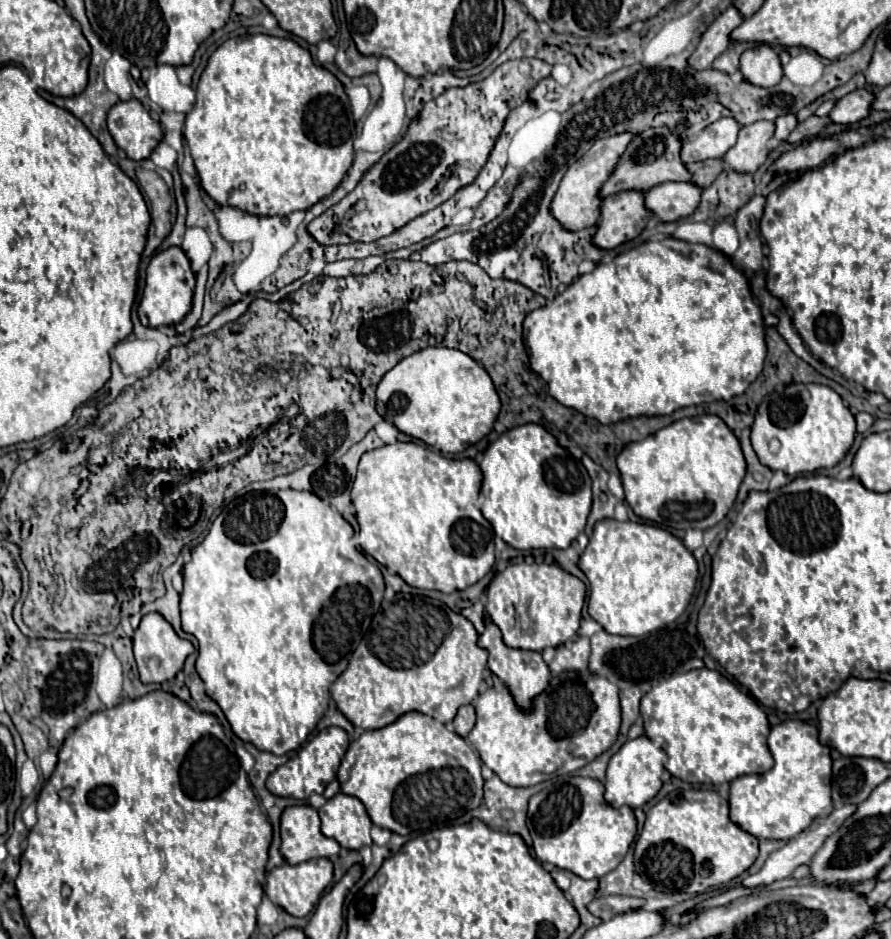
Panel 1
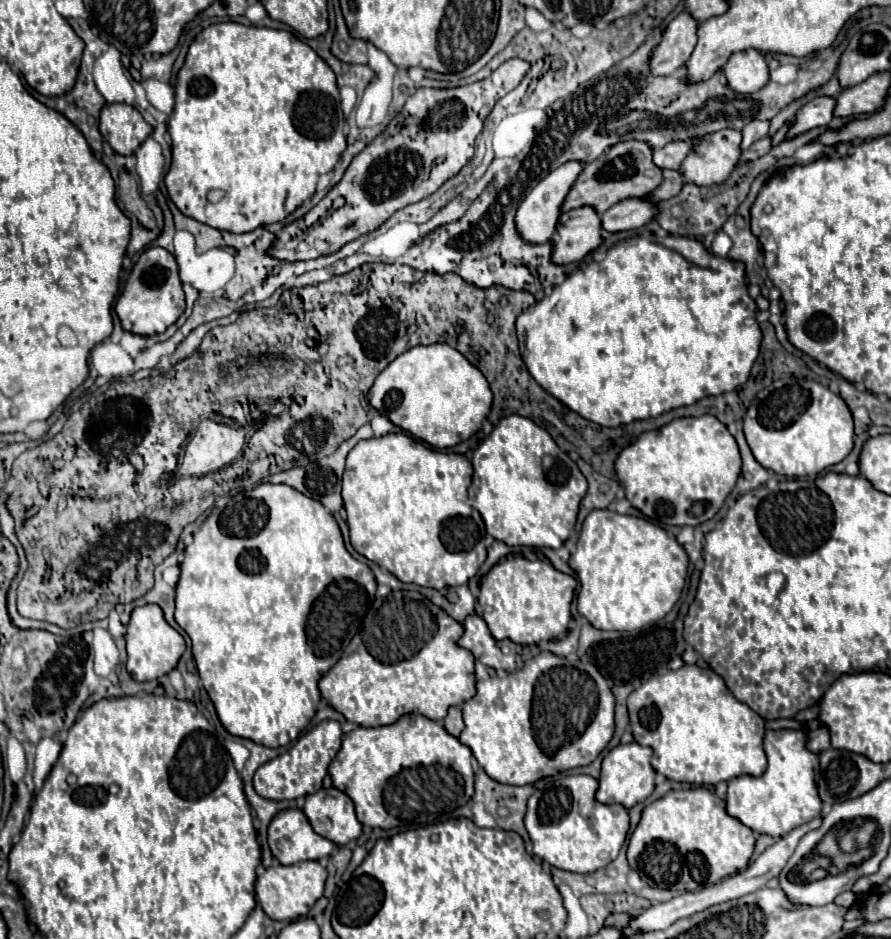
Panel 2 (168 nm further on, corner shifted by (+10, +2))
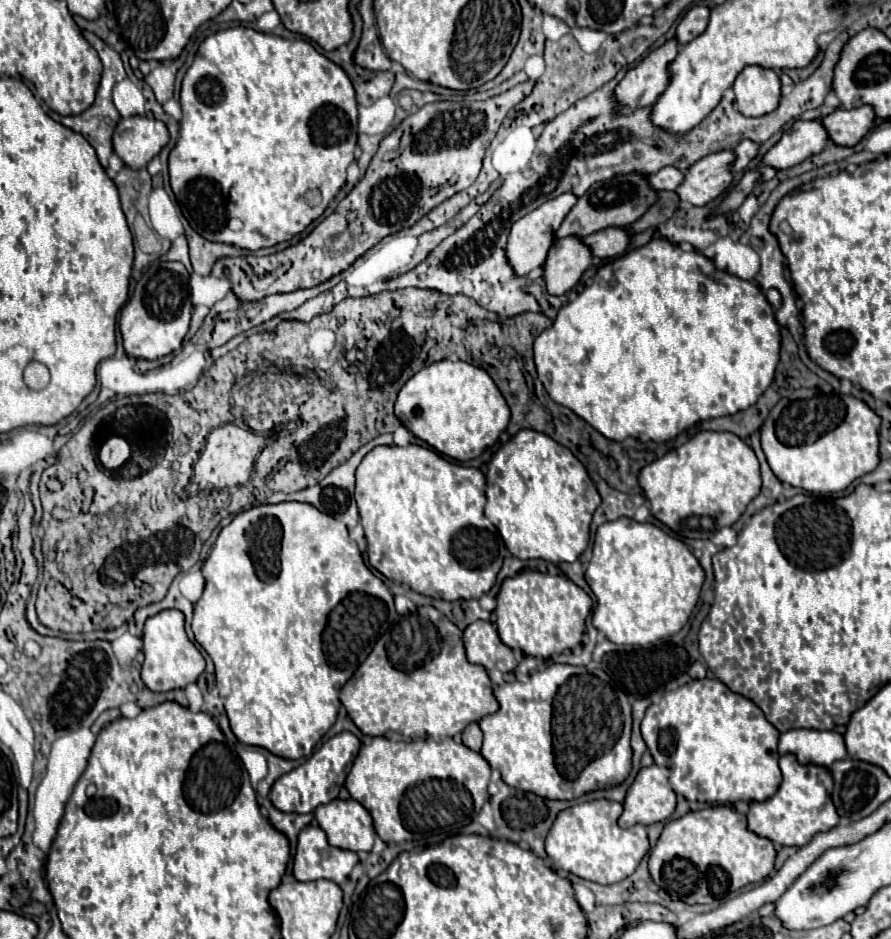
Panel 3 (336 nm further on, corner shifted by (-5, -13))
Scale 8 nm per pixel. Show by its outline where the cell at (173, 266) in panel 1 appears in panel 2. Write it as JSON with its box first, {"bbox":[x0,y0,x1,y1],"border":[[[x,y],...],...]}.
{"bbox":[114,248,186,336],"border":[[[164,248],[144,250],[138,262],[134,264],[134,268],[130,270],[124,290],[120,292],[114,304],[114,312],[118,314],[122,328],[138,336],[162,334],[168,326],[172,326],[178,320],[184,308],[186,308],[186,302],[184,302],[182,282],[178,278],[178,264],[174,256]]]}

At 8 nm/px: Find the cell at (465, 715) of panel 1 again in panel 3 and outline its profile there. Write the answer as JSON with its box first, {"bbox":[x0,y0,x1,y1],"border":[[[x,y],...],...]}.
{"bbox":[463,723,483,751],"border":[[[471,723],[465,727],[463,731],[463,745],[469,747],[471,751],[479,751],[481,749],[481,741],[483,741],[483,733],[479,729],[477,723]]]}

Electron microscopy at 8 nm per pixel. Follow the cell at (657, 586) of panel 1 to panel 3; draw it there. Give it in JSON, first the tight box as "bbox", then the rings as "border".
{"bbox":[585,517,705,645],"border":[[[629,517],[603,523],[595,533],[593,557],[585,571],[585,581],[595,591],[597,607],[593,613],[593,625],[617,645],[649,645],[657,639],[675,635],[687,623],[693,607],[697,605],[705,571],[687,545],[673,539],[653,523],[637,523]]]}

